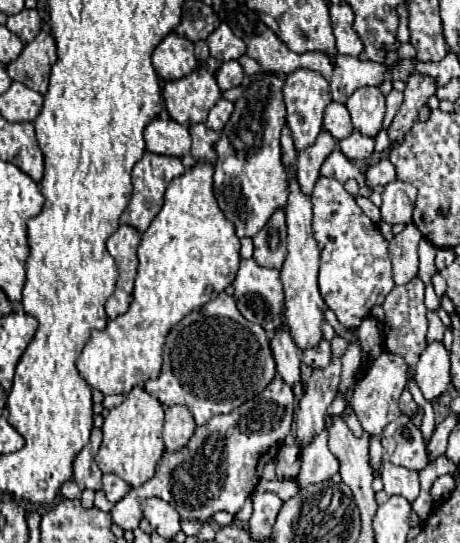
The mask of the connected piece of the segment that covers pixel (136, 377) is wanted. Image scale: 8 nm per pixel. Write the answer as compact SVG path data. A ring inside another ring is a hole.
M201 163L185 171L181 177L175 177L167 191L163 209L157 213L149 229L143 233L139 249L139 267L135 277L133 301L127 313L109 320L103 331L93 331L89 343L85 345L81 357L77 359L77 369L91 389L101 391L103 395L121 395L129 393L135 385L141 385L147 379L155 379L163 363L163 345L171 329L191 311L207 305L219 293L223 293L235 279L239 269L239 239L235 227L225 219L217 201L213 197L213 165Z

